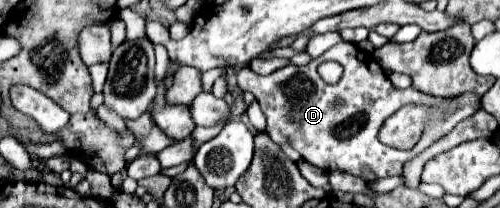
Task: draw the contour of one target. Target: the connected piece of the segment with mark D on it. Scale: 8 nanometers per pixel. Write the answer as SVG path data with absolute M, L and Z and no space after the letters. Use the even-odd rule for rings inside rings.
M339 42L335 48L329 48L321 58L311 60L307 66L283 66L269 76L255 74L249 66L241 68L237 74L237 84L241 90L253 92L261 110L267 118L267 132L273 142L289 144L297 150L307 162L323 170L341 170L353 176L359 176L363 166L369 166L377 178L399 176L403 166L413 160L421 150L429 148L436 140L449 133L459 122L472 116L479 110L479 96L466 92L455 98L437 98L417 88L409 86L405 90L395 88L385 76L383 68L371 56L361 54L357 44ZM323 60L337 60L343 66L343 76L339 84L327 84L317 74L317 66ZM405 104L417 104L435 107L431 118L426 122L423 140L411 150L397 150L381 144L377 132L381 124ZM438 108L438 109L436 109Z

